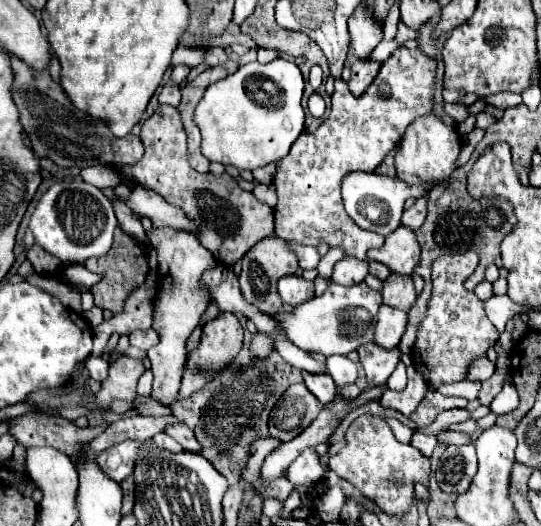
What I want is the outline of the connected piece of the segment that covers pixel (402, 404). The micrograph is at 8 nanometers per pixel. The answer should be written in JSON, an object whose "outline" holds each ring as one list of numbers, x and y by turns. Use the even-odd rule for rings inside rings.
{"outline":[[410,365,406,389,404,391,386,391,380,399,380,403,384,407,392,407,404,415,410,415,416,409,416,405,422,401,426,391,428,391,428,385,424,383,424,377]]}

